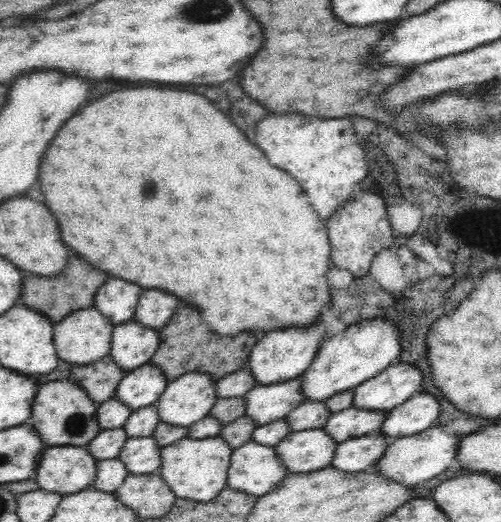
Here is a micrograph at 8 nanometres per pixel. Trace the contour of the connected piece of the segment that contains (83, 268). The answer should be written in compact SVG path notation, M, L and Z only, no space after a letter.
M69 256L65 268L52 277L44 277L28 273L23 276L23 288L21 288L21 302L19 304L45 316L51 323L59 323L66 315L93 307L95 292L105 280L106 272L87 264L86 260L79 256Z

